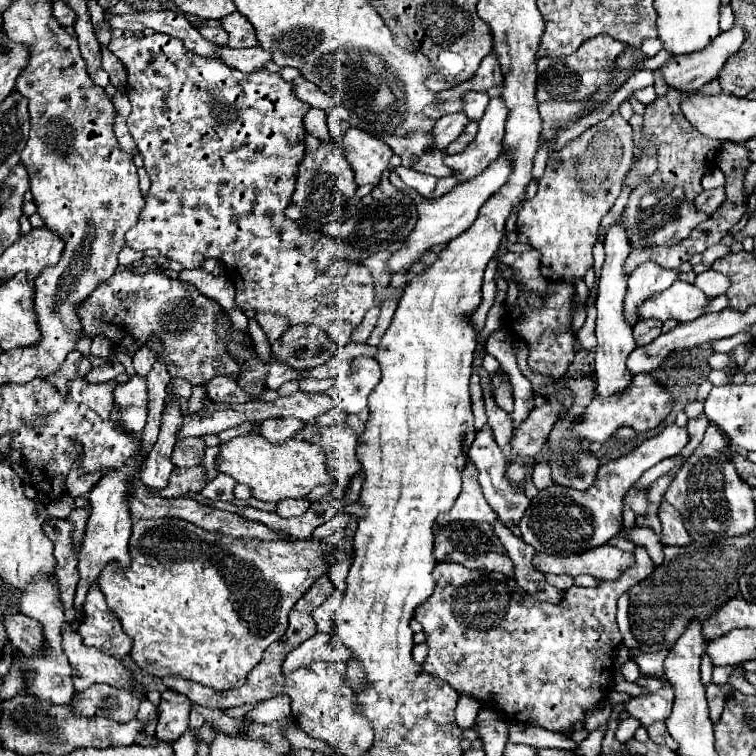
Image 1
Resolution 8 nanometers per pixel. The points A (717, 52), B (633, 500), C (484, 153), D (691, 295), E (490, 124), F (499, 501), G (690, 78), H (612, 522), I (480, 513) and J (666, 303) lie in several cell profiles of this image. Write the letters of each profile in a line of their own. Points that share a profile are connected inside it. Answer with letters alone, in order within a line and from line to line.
A G
B
C E
D J
F
H
I

